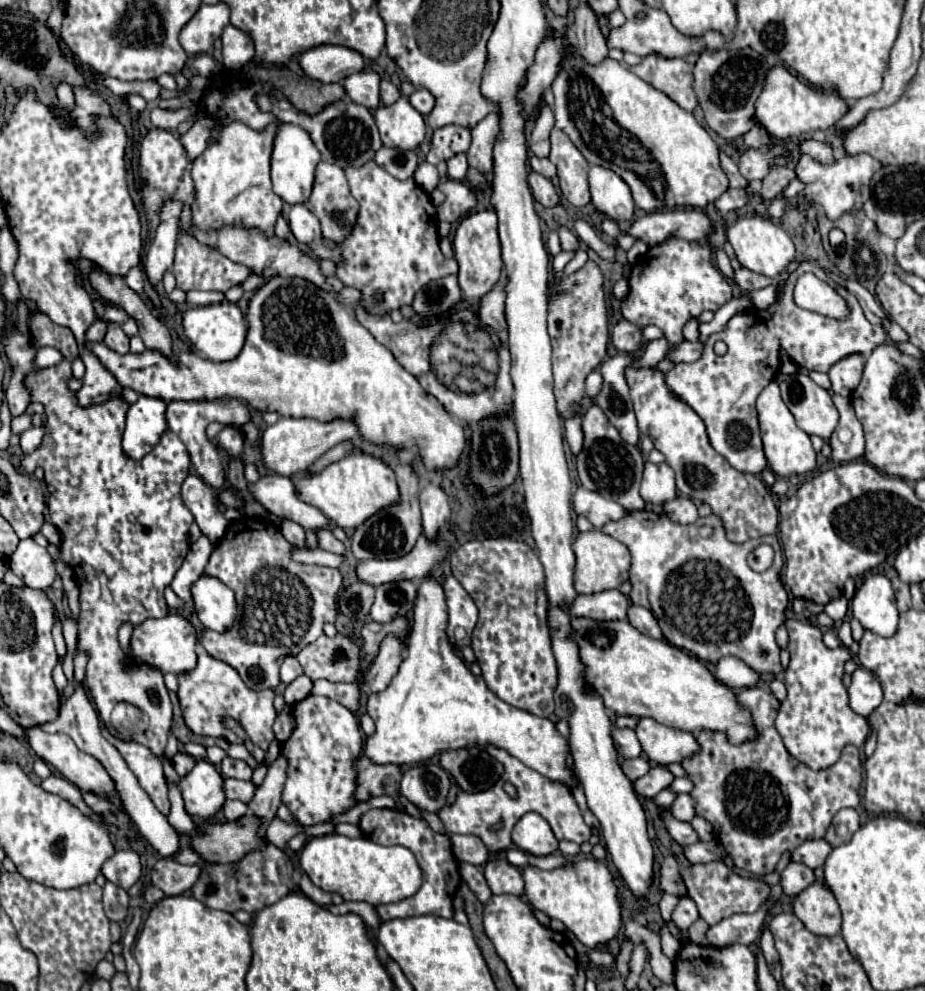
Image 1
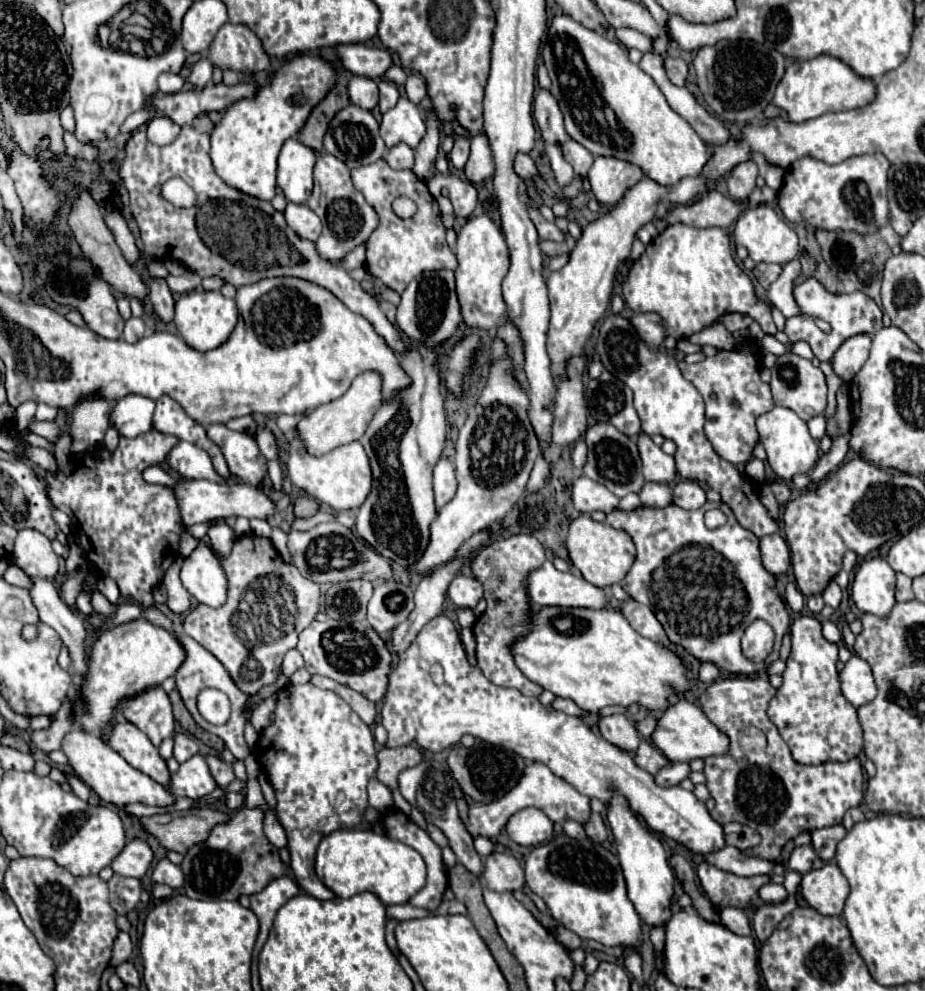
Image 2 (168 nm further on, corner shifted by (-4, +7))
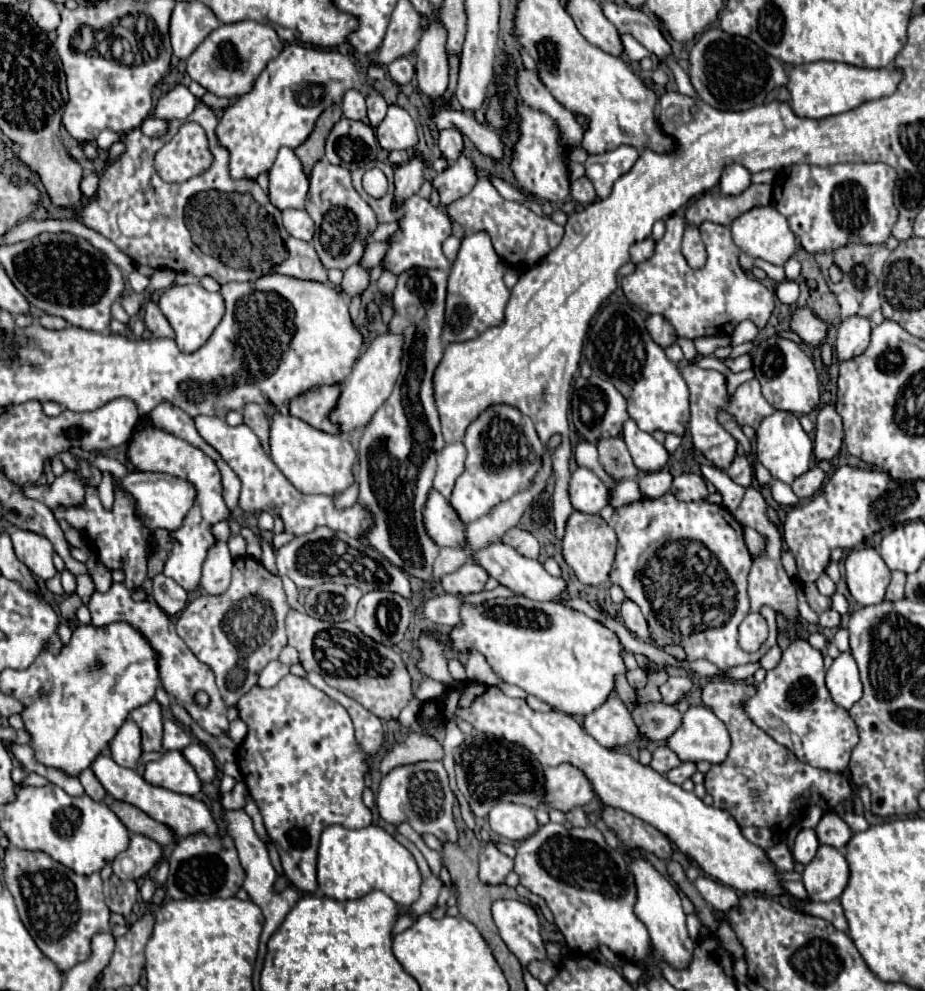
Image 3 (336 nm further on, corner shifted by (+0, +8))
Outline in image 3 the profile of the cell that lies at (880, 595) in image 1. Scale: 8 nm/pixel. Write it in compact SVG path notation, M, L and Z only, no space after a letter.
M875 548L853 550L845 558L845 580L853 600L861 606L881 604L891 582L891 570Z

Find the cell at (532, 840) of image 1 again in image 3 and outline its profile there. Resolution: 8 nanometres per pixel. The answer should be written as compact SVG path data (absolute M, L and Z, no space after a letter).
M499 804L489 812L489 826L495 834L507 840L525 840L537 832L539 822L535 810L519 804Z

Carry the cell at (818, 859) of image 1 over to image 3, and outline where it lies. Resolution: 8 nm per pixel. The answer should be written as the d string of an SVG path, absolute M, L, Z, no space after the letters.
M833 812L823 814L821 822L815 828L815 834L817 834L821 844L833 846L837 850L841 850L849 842L849 838L851 838L849 826L837 814L833 814Z

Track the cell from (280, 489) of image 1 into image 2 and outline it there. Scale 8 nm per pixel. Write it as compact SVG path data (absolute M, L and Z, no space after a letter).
M177 477L175 485L171 487L175 493L175 499L179 503L179 513L183 519L185 529L189 529L195 523L207 523L219 517L247 517L247 519L267 519L269 515L275 513L275 503L267 497L267 493L261 487L253 487L247 485L243 481L231 479L225 485L213 483L213 481L205 481L205 479L185 479L185 477Z

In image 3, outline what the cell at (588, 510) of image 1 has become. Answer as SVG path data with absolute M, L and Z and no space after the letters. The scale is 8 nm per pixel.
M579 466L569 480L569 498L575 510L597 514L609 504L609 488L591 470Z

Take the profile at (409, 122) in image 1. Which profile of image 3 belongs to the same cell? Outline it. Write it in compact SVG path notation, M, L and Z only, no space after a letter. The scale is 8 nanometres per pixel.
M391 104L385 120L377 126L377 140L385 150L409 150L417 146L417 126L409 112Z

